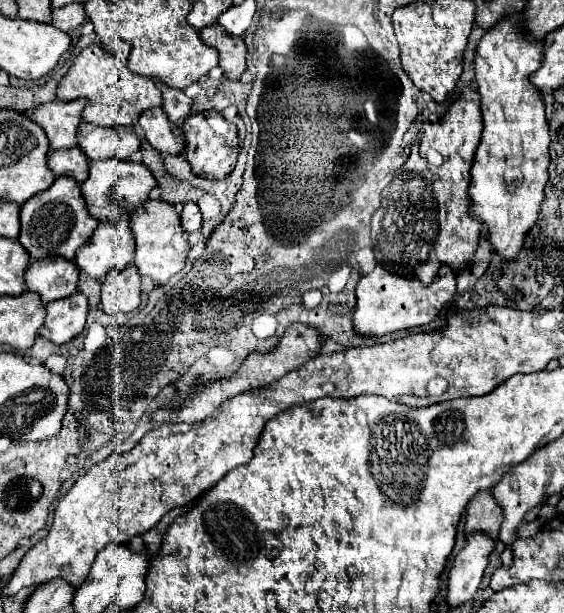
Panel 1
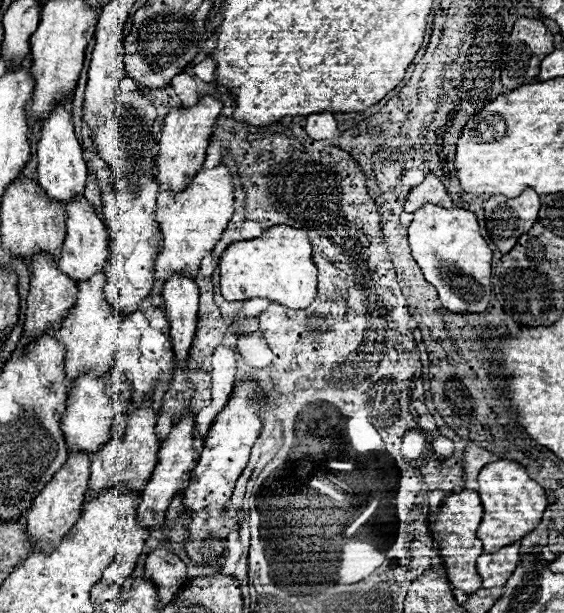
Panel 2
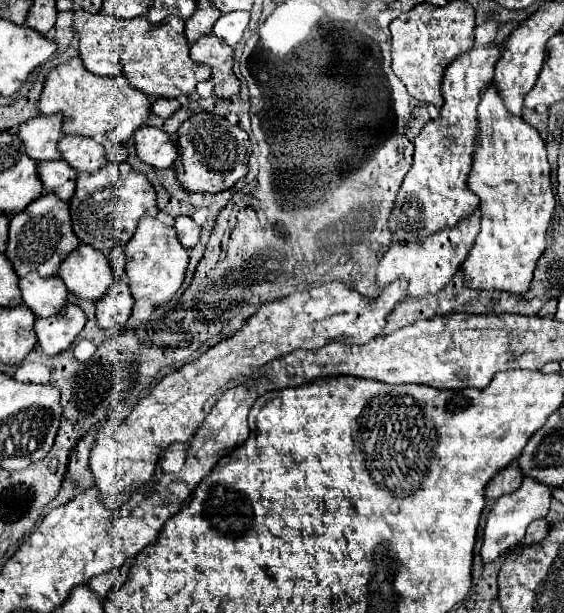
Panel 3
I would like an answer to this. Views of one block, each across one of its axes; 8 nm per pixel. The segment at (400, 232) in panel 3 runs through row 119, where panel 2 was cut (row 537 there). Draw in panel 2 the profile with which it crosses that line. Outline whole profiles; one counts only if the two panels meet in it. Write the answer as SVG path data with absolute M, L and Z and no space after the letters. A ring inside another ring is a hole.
M466 488L444 498L434 520L436 538L440 544L438 552L446 566L448 580L454 588L462 590L464 594L474 594L476 590L482 588L482 578L476 572L476 558L482 554L482 544L476 536L476 528L480 526L480 520L482 520L482 504L480 504L478 492L466 490Z

